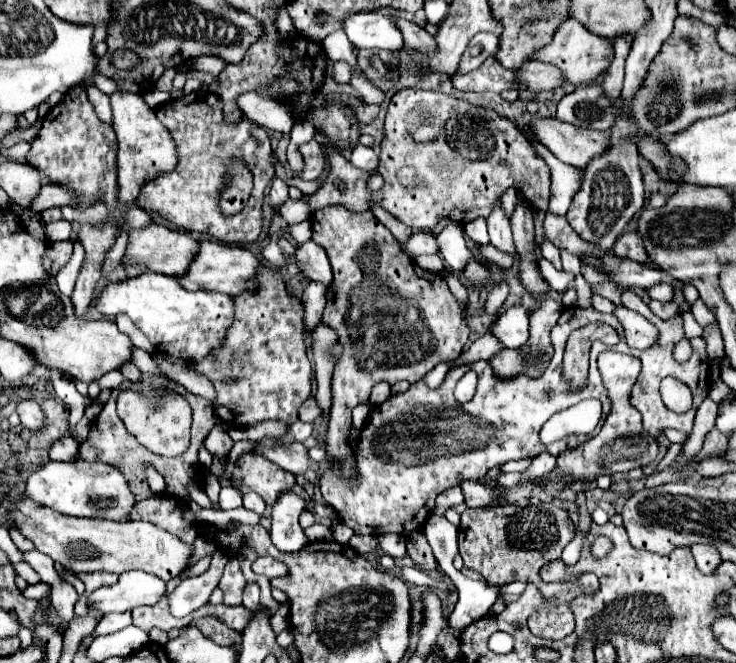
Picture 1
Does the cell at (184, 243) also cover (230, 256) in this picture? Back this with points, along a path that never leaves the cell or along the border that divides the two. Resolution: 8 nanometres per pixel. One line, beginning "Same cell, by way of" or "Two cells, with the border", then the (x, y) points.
Two cells, with the border (177, 277), (187, 275), (190, 265), (194, 260), (194, 257), (196, 257), (196, 255), (199, 253), (201, 247), (201, 239)

